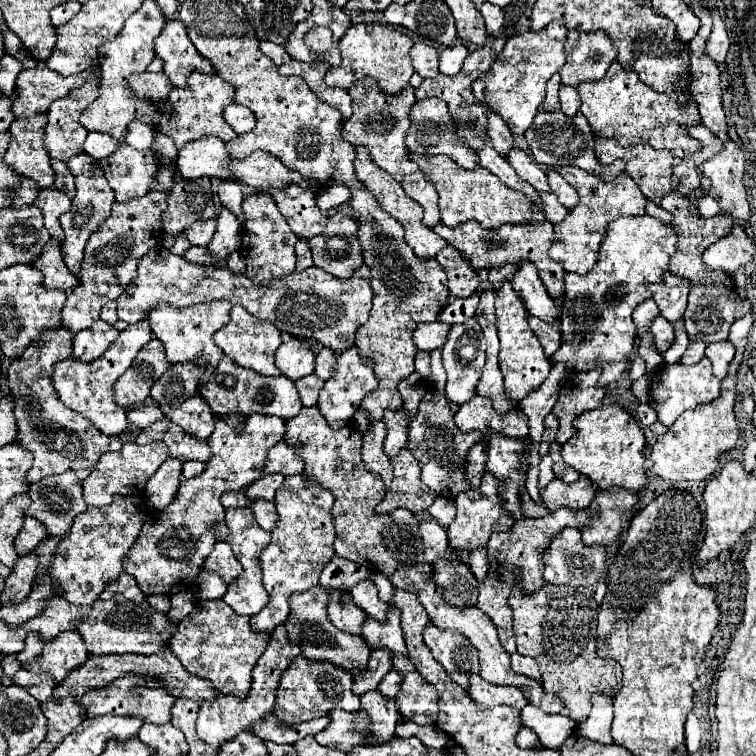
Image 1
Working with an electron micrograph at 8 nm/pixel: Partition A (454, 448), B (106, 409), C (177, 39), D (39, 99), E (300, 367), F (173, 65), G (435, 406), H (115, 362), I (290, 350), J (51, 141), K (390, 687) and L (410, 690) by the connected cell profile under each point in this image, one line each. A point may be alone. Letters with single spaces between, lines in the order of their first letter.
A G
B H
C F
D
E I
J
K
L

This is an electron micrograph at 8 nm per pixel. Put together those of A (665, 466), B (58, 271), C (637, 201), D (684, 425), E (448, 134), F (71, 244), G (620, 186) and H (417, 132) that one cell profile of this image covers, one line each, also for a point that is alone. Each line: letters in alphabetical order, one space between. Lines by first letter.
A D
B
C G
E H
F

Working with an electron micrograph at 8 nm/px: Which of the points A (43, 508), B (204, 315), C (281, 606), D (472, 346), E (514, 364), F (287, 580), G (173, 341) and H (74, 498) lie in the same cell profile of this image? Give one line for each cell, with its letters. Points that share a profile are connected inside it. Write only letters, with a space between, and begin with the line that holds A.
A H
B G
C F
D
E

